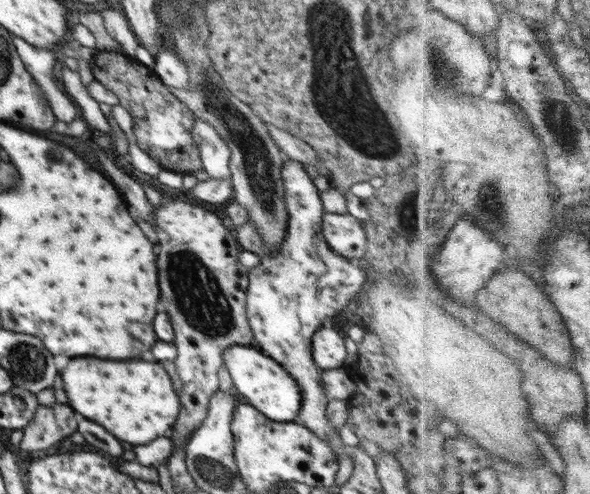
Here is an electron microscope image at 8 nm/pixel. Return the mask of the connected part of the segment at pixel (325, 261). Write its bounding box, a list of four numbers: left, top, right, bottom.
[234,159,368,464]

